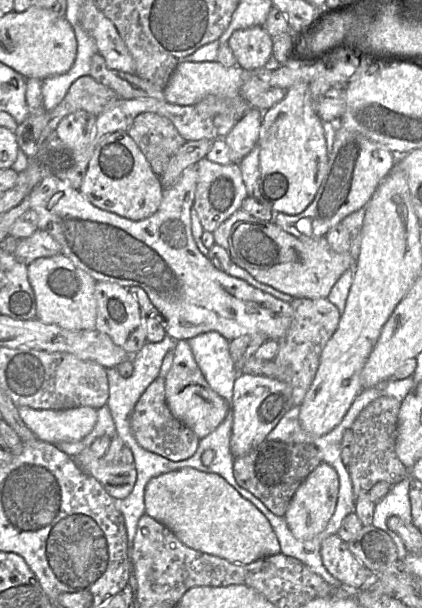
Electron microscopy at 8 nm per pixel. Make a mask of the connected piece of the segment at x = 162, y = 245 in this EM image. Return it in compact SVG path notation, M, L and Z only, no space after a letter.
M196 163L186 168L173 186L163 190L158 210L140 221L132 221L95 207L78 189L55 176L43 179L30 193L30 210L38 215L38 229L50 234L59 243L61 254L96 282L116 283L125 288L142 288L160 313L167 335L174 340L187 341L211 331L218 332L228 341L256 333L265 335L268 340L280 340L286 335L292 321L293 310L290 303L228 275L199 251L191 230L191 210L197 180Z

